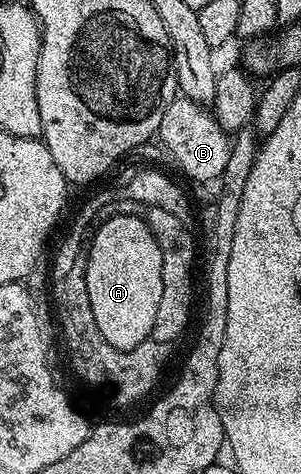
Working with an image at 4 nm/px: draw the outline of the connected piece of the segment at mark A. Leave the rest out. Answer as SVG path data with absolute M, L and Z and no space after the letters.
M110 214L98 226L90 242L86 285L87 294L91 297L91 313L95 313L95 325L99 325L99 333L103 333L103 341L107 341L107 345L130 351L152 336L155 312L159 310L159 297L163 297L163 253L156 237L140 215Z

